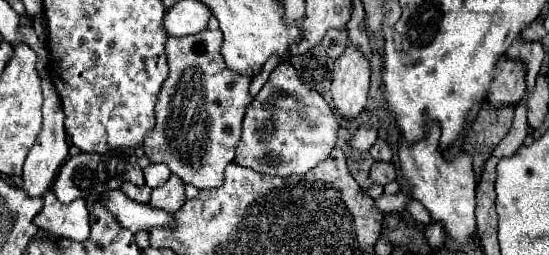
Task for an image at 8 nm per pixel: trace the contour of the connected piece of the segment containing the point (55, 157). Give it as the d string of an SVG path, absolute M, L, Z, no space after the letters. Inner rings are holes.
M43 79L43 97L45 97L45 101L43 101L43 129L25 159L23 175L21 175L23 177L23 191L29 197L41 197L51 187L51 183L55 181L55 175L59 173L59 167L67 159L67 151L69 151L69 145L65 139L65 127L63 127L65 117L61 111L61 101L59 101L59 95L49 79Z

